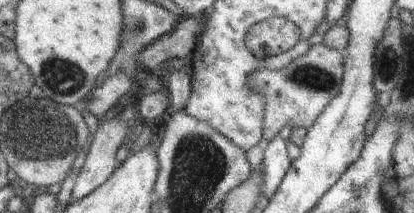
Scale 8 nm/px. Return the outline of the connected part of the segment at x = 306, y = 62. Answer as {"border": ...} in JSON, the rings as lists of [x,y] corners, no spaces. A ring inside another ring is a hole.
{"border":[[[323,44],[311,46],[301,57],[294,59],[286,68],[267,70],[262,68],[247,78],[252,88],[265,96],[264,134],[270,142],[285,125],[304,127],[308,130],[327,104],[337,95],[344,73],[344,55]]]}

